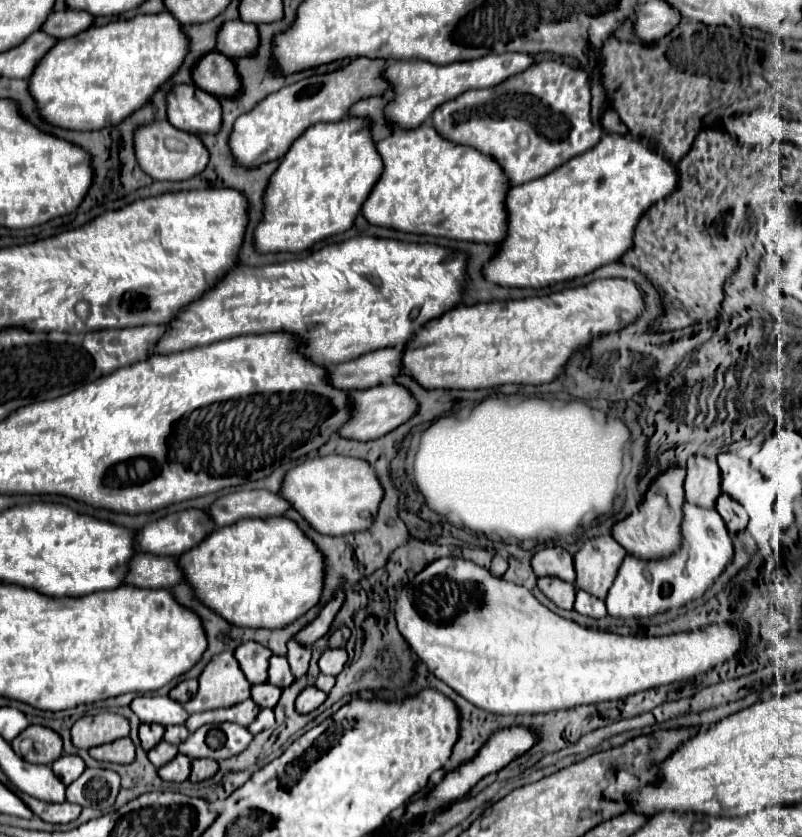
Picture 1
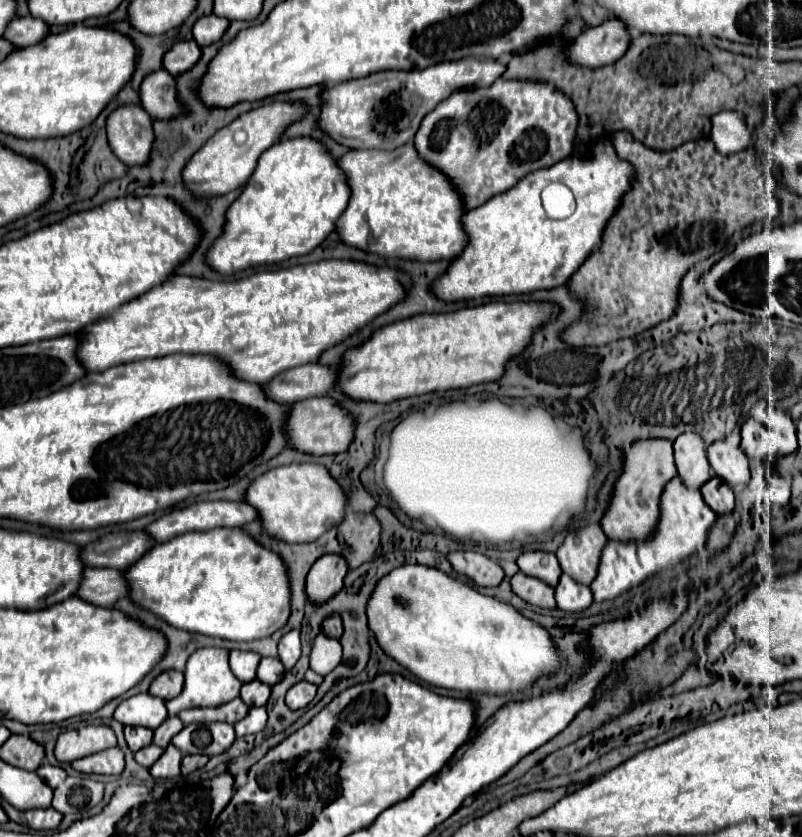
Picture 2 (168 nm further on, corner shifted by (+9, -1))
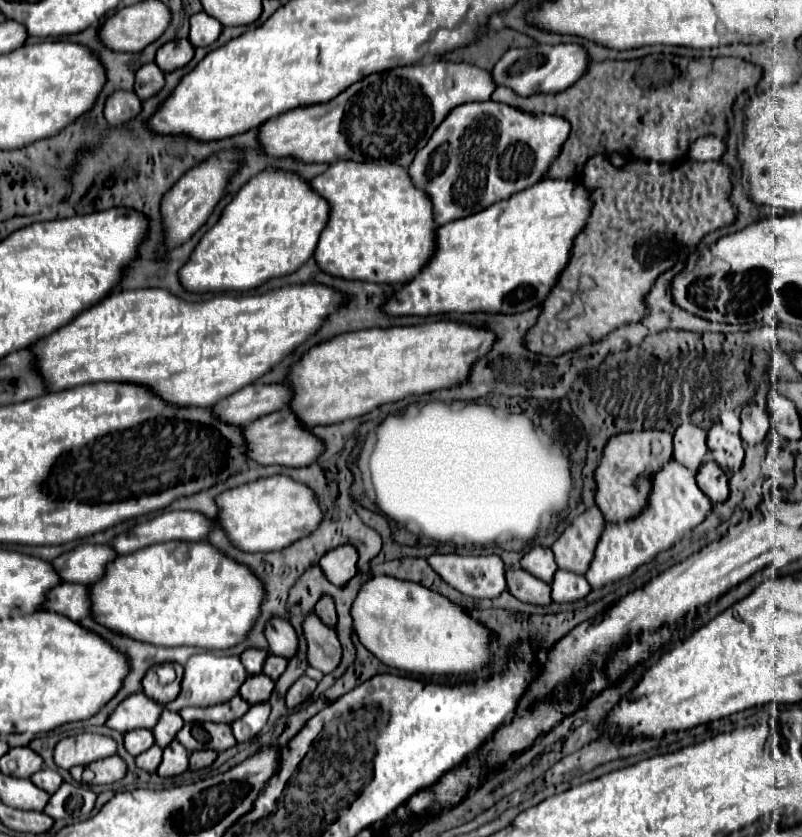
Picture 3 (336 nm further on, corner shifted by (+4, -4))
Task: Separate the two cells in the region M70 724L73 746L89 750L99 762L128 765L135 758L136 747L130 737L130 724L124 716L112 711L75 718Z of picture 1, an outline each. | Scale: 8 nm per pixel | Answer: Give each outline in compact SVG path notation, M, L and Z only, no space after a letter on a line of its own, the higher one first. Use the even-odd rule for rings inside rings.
M112 711L98 712L96 715L86 714L73 721L77 722L70 724L71 741L78 749L90 750L119 738L130 737L127 718Z
M131 737L119 738L102 746L90 749L89 756L99 762L113 762L118 765L128 765L135 758L134 743Z

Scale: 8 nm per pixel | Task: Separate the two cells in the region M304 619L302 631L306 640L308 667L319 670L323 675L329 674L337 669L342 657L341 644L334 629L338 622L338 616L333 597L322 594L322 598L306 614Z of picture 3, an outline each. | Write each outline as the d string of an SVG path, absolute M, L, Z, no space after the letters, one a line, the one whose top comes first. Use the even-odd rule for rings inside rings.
M322 594L322 598L312 608L315 614L325 623L326 626L335 628L338 622L338 616L336 613L336 607L333 601L333 597Z
M314 610L309 611L304 619L302 631L306 640L308 667L319 670L323 675L329 674L337 669L342 657L342 648L336 630L326 626Z

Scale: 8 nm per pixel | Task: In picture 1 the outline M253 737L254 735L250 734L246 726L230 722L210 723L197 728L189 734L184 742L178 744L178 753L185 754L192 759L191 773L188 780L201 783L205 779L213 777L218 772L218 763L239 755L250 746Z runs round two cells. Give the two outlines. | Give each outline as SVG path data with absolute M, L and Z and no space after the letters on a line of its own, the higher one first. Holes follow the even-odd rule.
M236 723L205 724L178 744L178 753L190 759L213 758L213 761L219 763L247 749L253 737L246 726Z
M213 758L192 759L191 773L188 778L191 782L201 783L205 779L211 778L218 772L219 766Z

